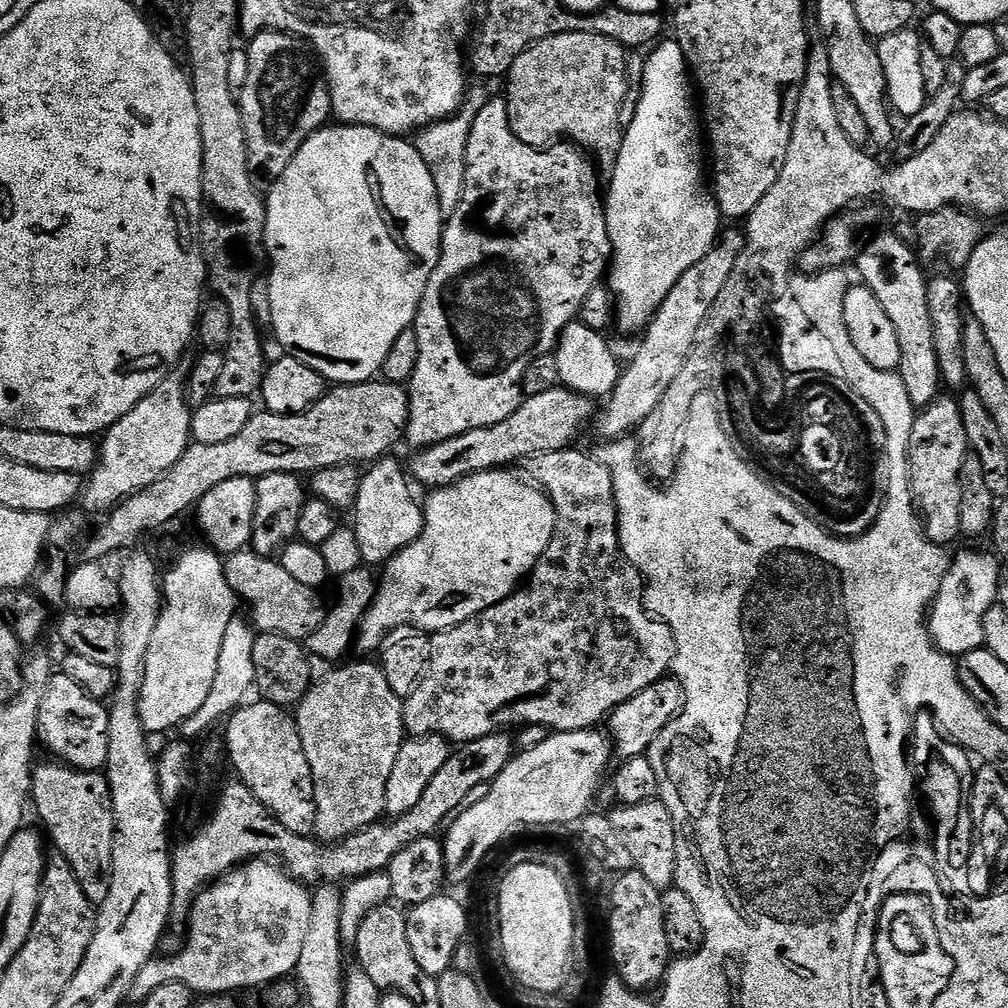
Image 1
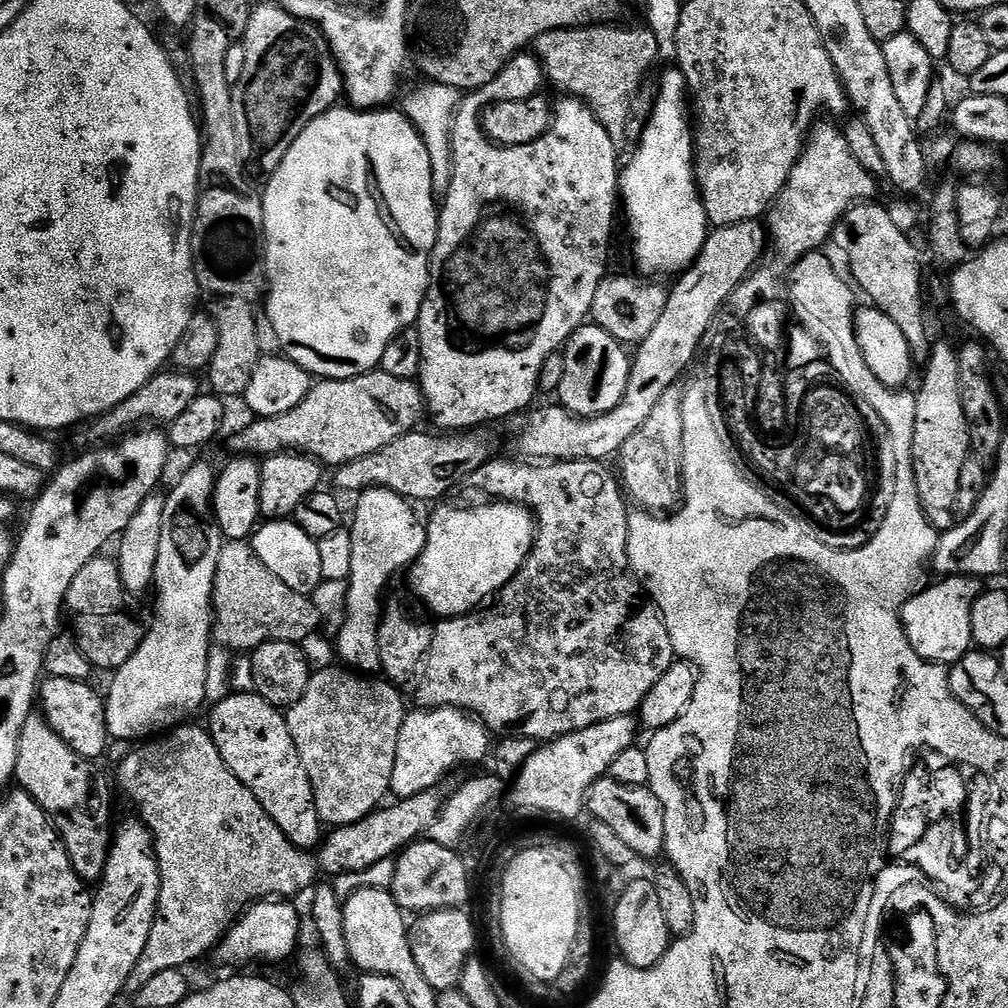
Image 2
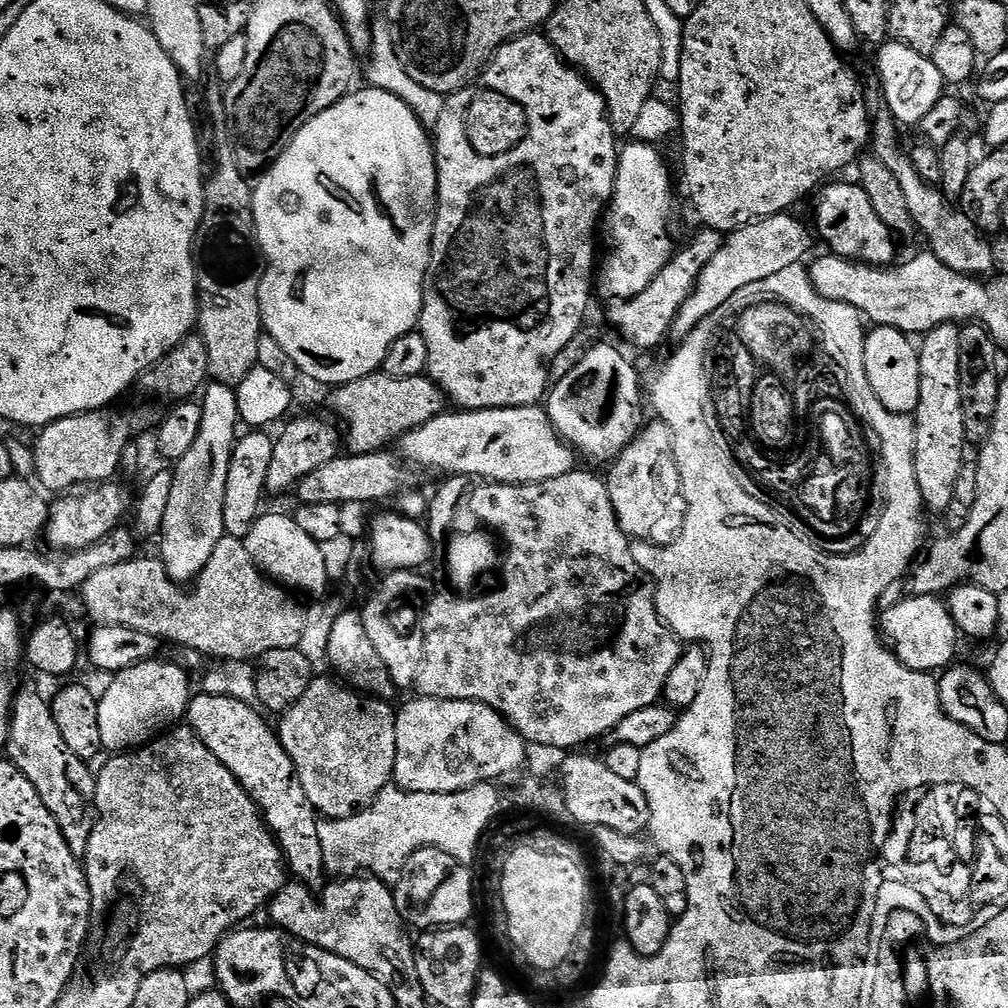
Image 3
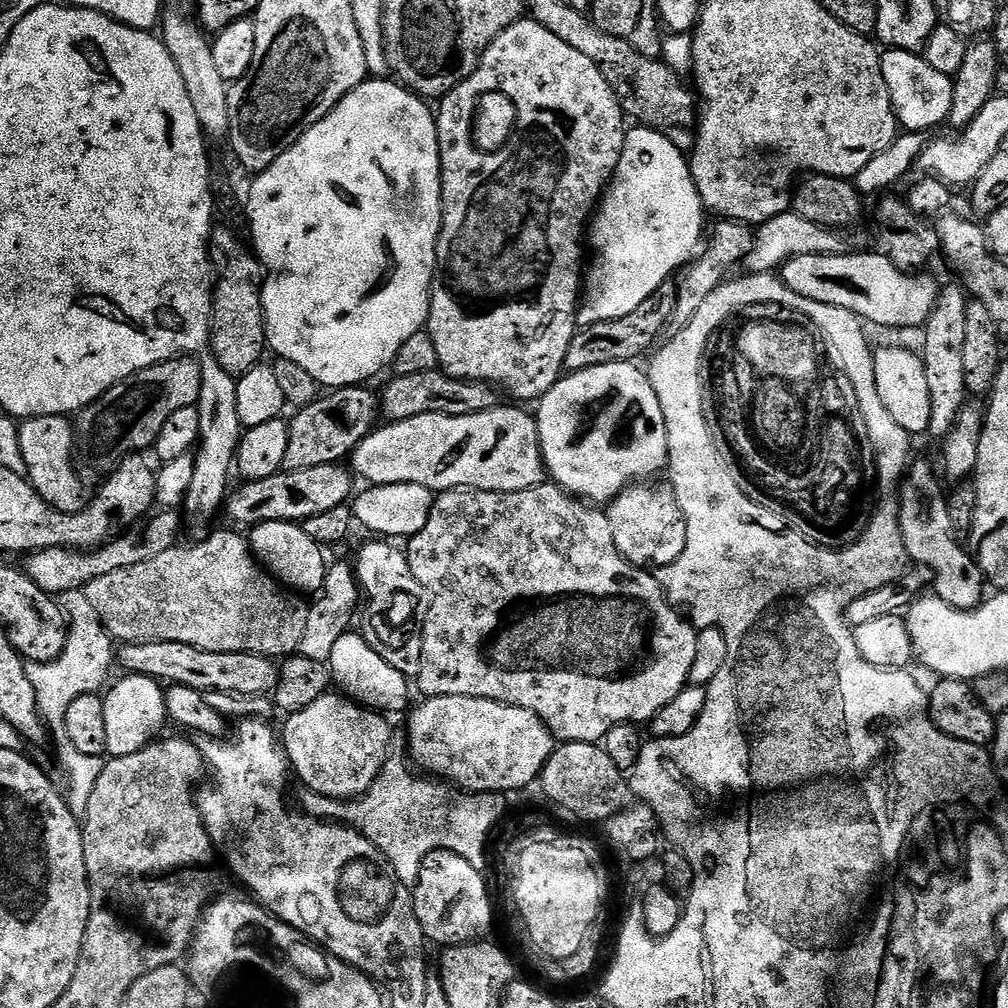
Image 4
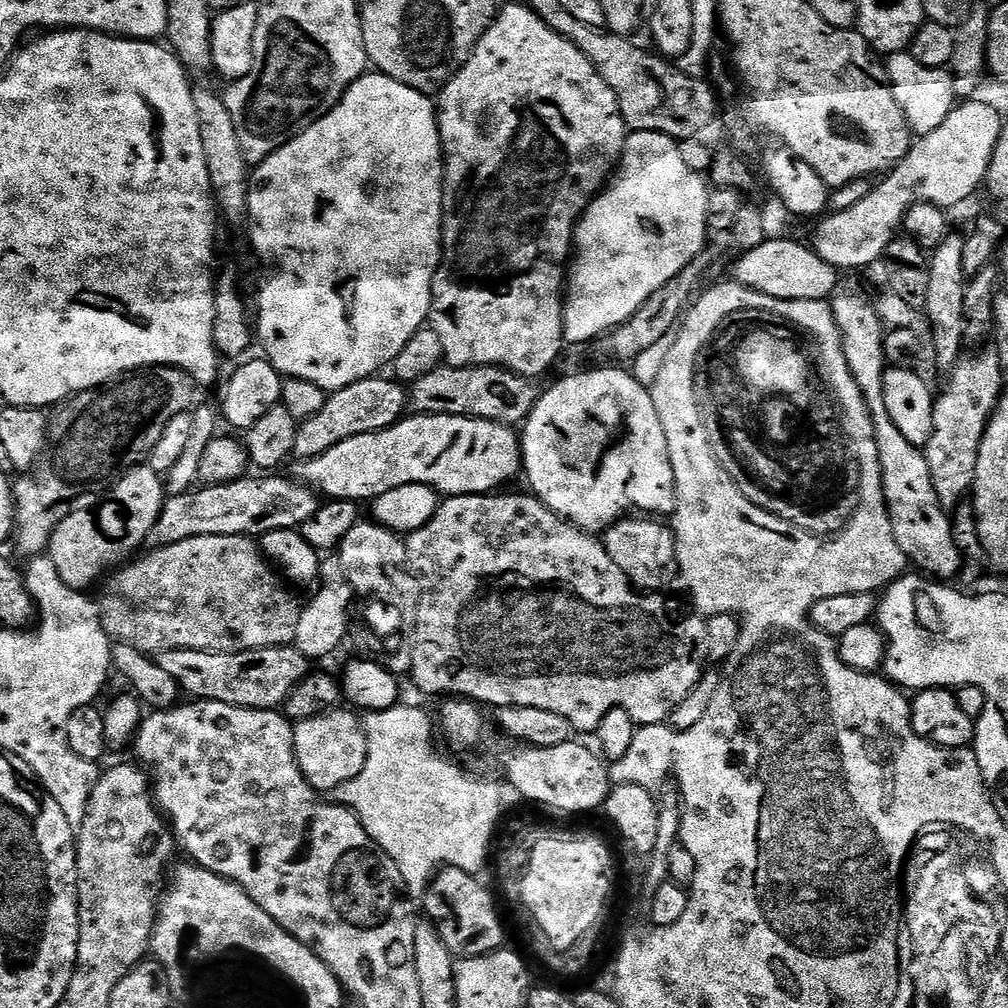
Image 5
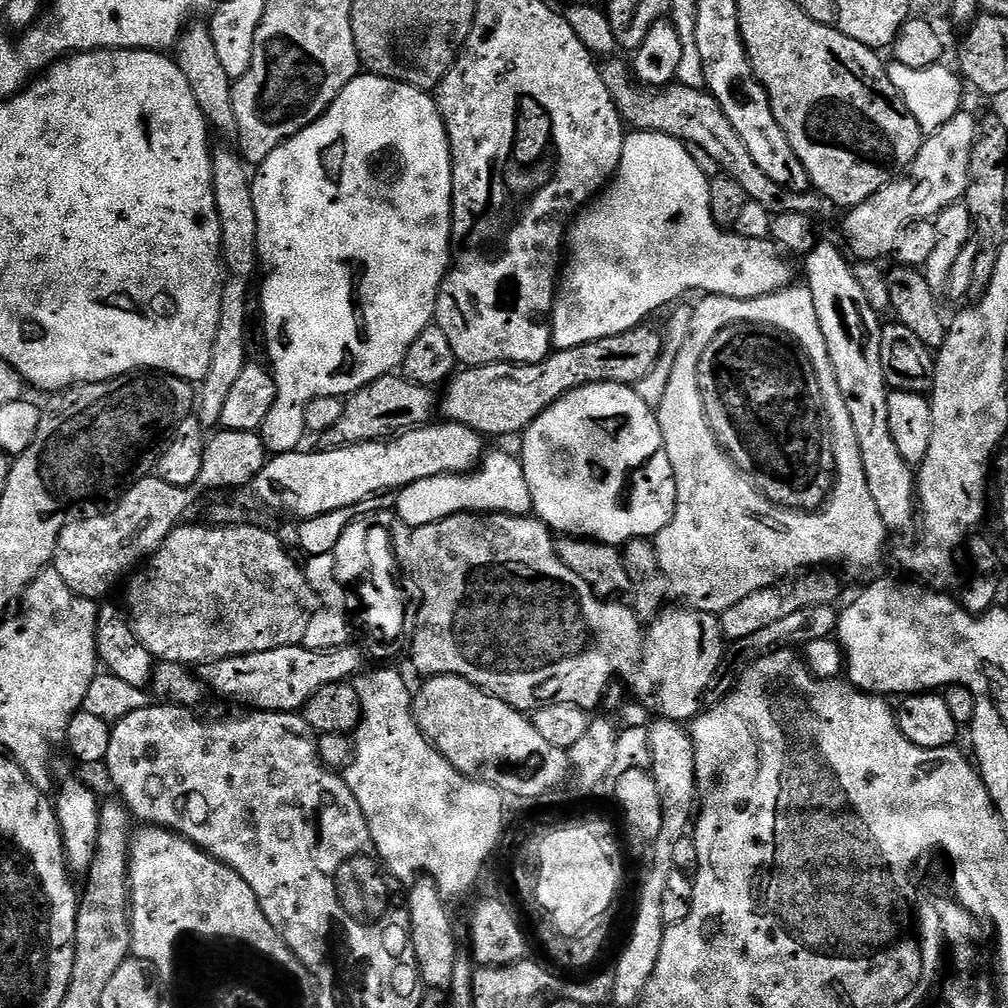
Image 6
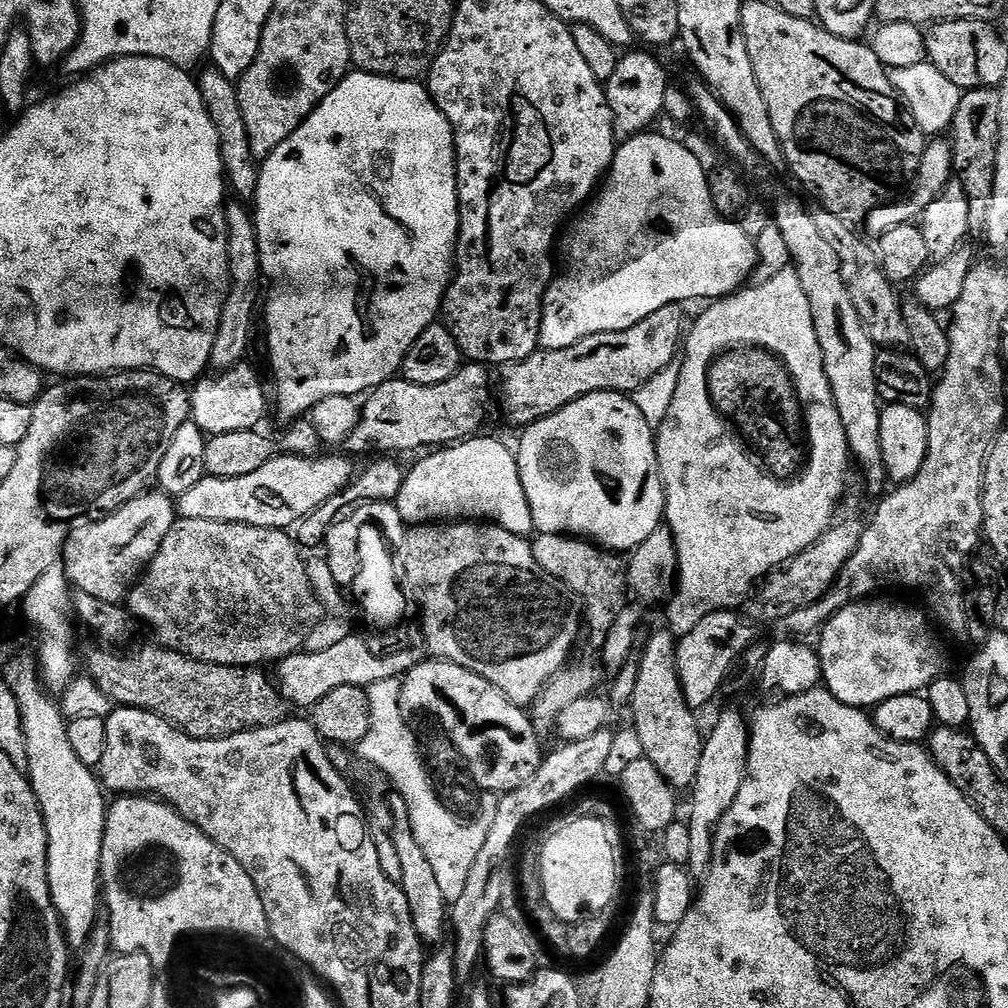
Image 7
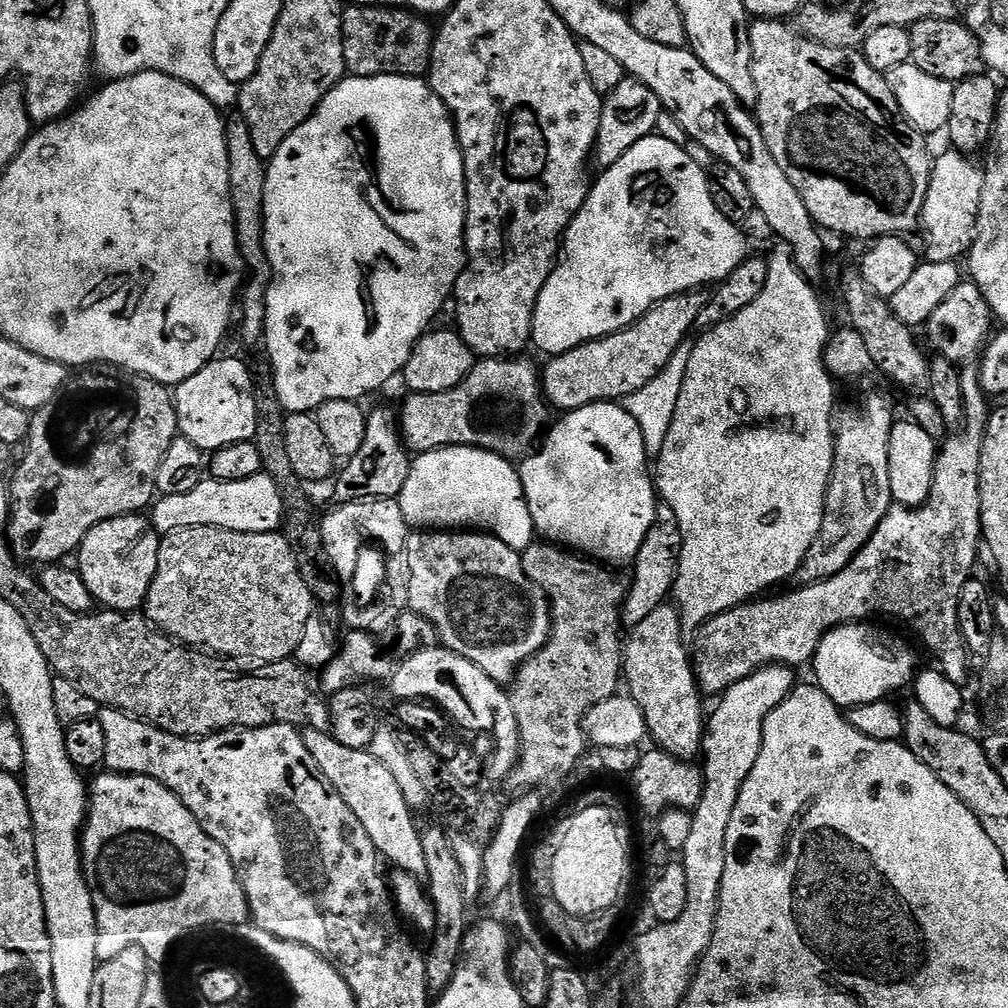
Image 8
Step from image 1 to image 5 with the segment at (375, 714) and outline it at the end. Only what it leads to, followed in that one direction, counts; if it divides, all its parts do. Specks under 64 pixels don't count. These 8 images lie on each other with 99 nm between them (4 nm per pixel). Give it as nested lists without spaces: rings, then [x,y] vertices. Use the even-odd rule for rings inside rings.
[[[337,706],[331,712],[297,720],[294,724],[296,760],[304,771],[304,777],[321,794],[335,793],[338,786],[356,780],[358,774],[362,774],[362,766],[366,766],[368,738],[361,717],[355,711],[343,712],[342,709]]]

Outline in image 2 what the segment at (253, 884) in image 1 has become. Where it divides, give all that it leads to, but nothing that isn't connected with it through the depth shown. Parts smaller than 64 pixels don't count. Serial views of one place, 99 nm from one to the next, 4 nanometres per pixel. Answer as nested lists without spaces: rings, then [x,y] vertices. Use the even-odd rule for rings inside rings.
[[[269,898],[251,905],[225,932],[214,956],[222,963],[229,964],[232,970],[244,970],[247,964],[260,964],[263,960],[286,959],[292,951],[297,951],[296,943],[300,940],[300,916],[292,904],[295,903],[277,902]]]

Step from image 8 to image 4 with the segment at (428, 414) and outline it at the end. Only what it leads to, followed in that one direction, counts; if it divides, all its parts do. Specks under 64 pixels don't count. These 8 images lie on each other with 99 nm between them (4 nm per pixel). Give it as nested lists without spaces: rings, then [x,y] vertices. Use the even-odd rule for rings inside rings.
[[[371,387],[338,388],[327,394],[317,395],[310,406],[299,409],[296,417],[288,424],[286,435],[287,470],[306,470],[310,466],[339,464],[347,461],[352,451],[367,438],[377,427],[378,396],[371,392]],[[328,395],[328,396],[324,396]]]

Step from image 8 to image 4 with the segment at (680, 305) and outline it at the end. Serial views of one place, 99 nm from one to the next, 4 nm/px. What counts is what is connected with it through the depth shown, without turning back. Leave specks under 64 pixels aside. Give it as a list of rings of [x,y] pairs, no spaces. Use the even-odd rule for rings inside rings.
[[[439,370],[426,374],[393,375],[391,379],[384,388],[384,396],[382,392],[382,416],[388,422],[418,418],[418,414],[469,416],[491,408],[499,408],[502,404],[501,393],[484,380],[454,378]]]

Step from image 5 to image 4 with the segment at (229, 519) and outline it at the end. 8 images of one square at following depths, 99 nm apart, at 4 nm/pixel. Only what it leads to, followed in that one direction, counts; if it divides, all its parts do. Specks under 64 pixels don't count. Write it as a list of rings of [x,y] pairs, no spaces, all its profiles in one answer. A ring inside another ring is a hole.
[[[343,463],[310,466],[306,470],[281,470],[270,478],[241,483],[241,488],[227,497],[226,512],[228,508],[229,518],[236,524],[245,524],[248,530],[275,520],[303,522],[306,518],[314,518],[314,514],[334,510],[334,506],[345,503],[349,499],[347,496],[353,495],[352,480],[353,473]],[[156,510],[143,521],[125,528],[107,544],[98,548],[47,548],[41,552],[31,553],[27,557],[26,571],[28,577],[42,591],[53,598],[61,597],[65,592],[79,592],[94,578],[102,578],[102,574],[110,574],[110,570],[118,570],[126,566],[139,566],[142,562],[158,558],[158,554],[166,554],[166,550],[177,547],[182,532],[182,516],[176,510]]]

